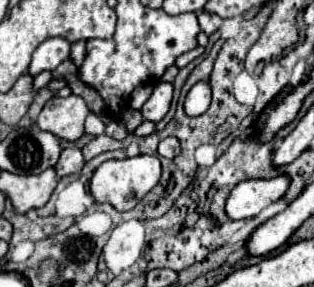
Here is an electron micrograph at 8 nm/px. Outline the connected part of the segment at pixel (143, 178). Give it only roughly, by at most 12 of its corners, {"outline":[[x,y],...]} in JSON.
{"outline":[[158,156],[108,160],[90,178],[96,202],[132,210],[160,180]]}

